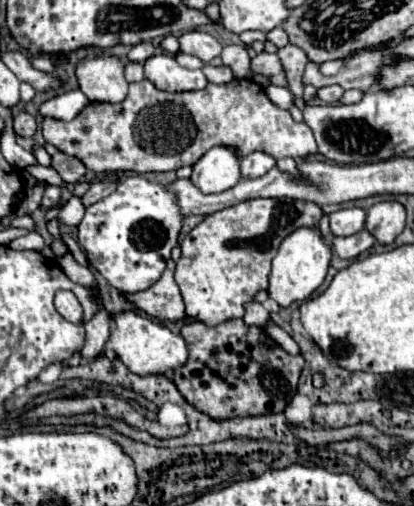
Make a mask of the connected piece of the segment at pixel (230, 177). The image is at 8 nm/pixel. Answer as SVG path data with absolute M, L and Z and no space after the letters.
M216 145L194 163L190 181L202 193L220 193L242 181L240 155L234 147Z

